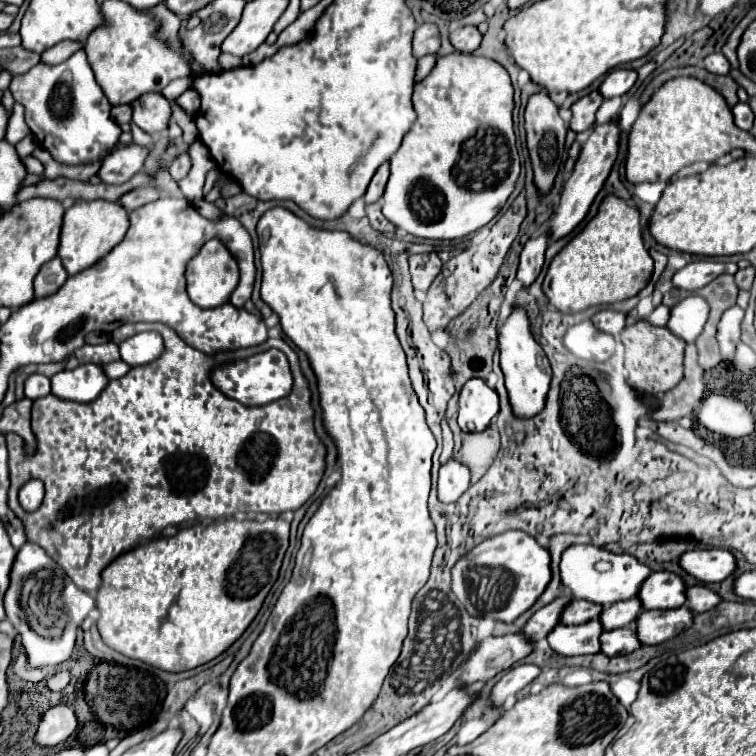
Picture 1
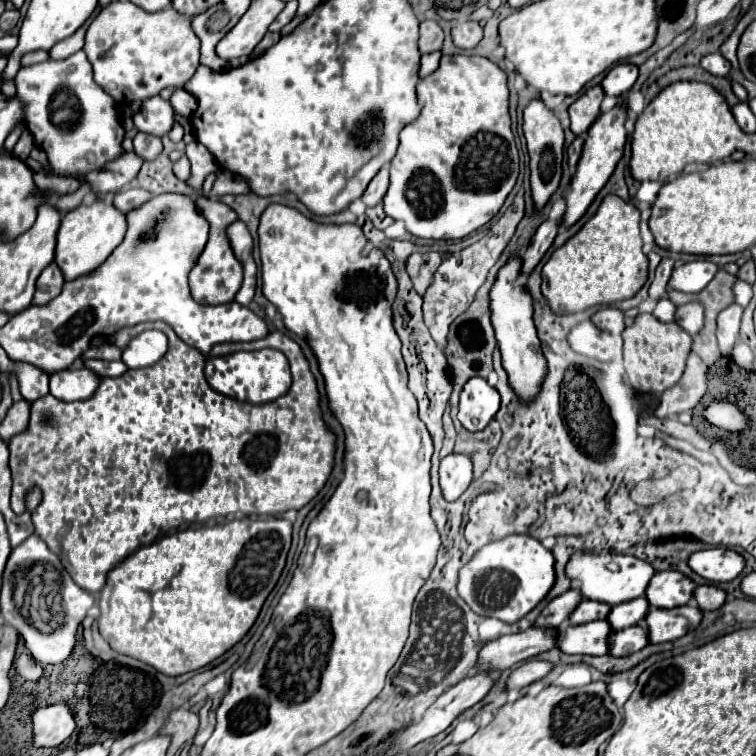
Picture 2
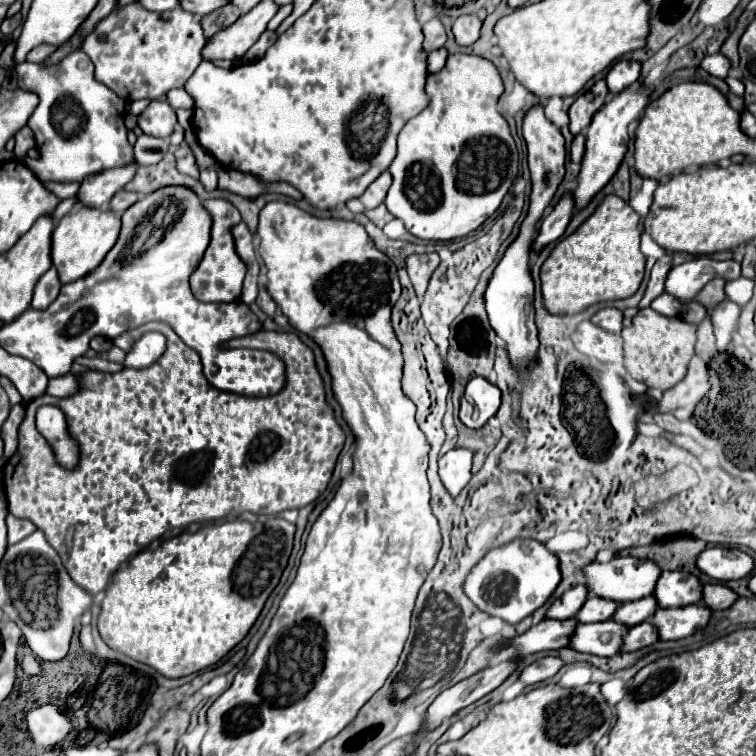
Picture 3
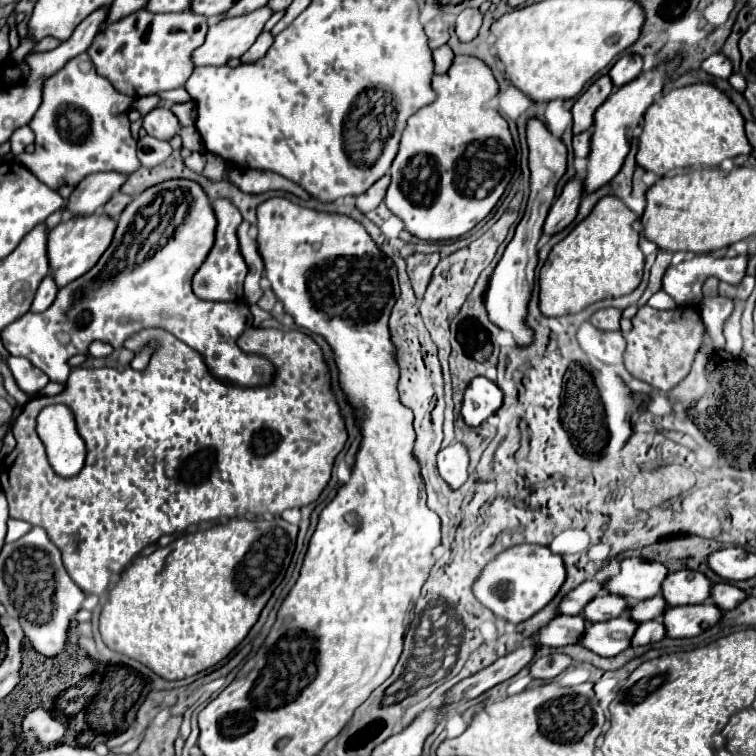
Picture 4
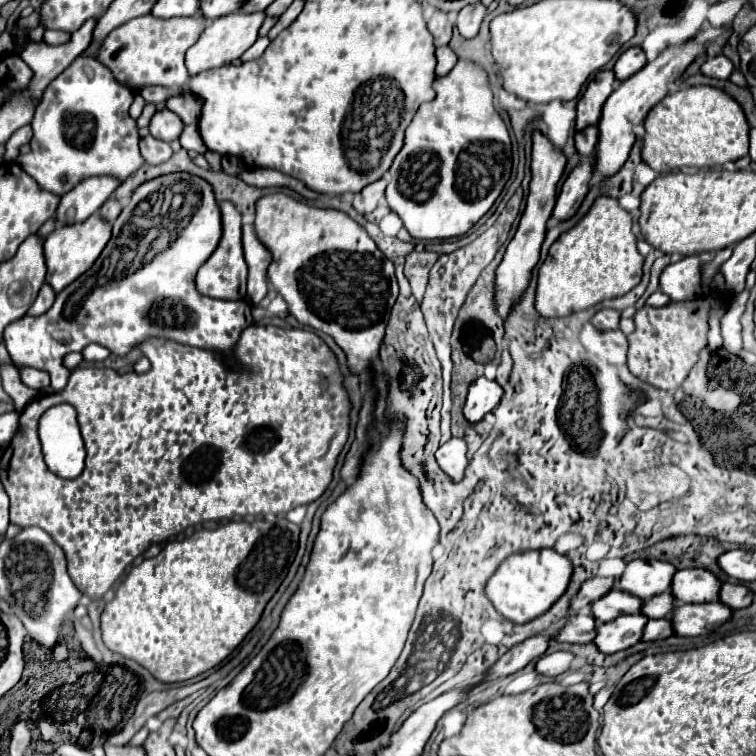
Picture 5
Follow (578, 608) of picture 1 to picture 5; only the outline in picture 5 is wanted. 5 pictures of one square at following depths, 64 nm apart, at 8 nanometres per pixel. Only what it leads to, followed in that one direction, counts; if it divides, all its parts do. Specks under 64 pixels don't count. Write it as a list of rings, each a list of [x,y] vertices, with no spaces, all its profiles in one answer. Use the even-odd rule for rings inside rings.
[[[612,588],[604,598],[596,600],[592,604],[592,614],[596,618],[596,622],[604,624],[604,622],[612,622],[622,614],[636,614],[642,608],[642,600],[620,590],[620,588]]]

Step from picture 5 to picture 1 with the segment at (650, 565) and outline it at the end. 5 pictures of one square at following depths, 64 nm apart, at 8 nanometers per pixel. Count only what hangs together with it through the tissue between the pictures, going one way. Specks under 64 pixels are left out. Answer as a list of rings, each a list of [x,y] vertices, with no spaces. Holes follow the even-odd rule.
[[[570,546],[562,554],[560,562],[560,576],[562,584],[572,592],[576,600],[588,600],[600,606],[612,606],[620,600],[630,600],[638,596],[644,580],[652,574],[652,570],[638,562],[630,554],[614,554],[608,550],[602,550],[598,546]]]

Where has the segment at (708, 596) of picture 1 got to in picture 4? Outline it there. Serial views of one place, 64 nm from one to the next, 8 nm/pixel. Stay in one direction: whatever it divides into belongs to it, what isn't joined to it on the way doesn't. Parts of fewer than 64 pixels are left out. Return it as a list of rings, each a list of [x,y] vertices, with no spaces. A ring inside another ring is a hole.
[[[722,582],[712,586],[712,600],[722,610],[734,610],[742,600],[746,600],[746,592],[728,582]]]

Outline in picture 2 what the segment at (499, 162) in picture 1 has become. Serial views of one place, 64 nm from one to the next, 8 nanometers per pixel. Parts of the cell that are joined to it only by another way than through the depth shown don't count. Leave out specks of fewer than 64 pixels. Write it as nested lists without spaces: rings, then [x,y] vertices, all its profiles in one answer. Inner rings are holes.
[[[454,54],[454,56],[442,56],[440,60],[440,68],[436,72],[432,72],[430,76],[420,80],[418,86],[418,98],[422,102],[422,112],[420,116],[410,122],[408,126],[404,126],[404,130],[400,132],[400,146],[398,146],[398,154],[394,156],[394,160],[390,162],[390,188],[384,196],[384,212],[388,216],[392,216],[394,220],[402,220],[406,224],[406,230],[418,238],[428,238],[428,240],[458,240],[468,236],[470,232],[478,230],[480,226],[484,226],[504,204],[506,196],[510,194],[510,190],[516,184],[518,178],[518,150],[516,150],[516,142],[510,130],[510,116],[508,116],[508,86],[506,86],[506,74],[488,58],[482,56],[472,56],[472,54]]]

